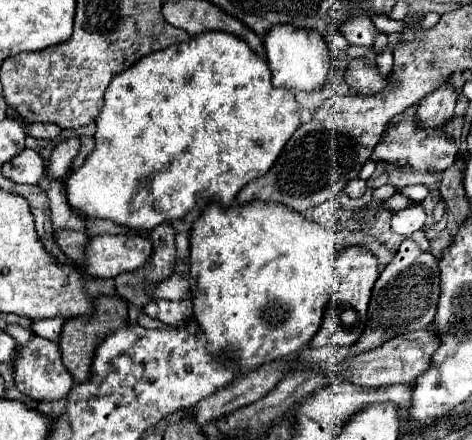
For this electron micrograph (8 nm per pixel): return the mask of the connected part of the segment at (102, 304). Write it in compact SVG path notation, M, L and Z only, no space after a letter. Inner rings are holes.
M100 296L96 298L96 312L90 320L70 320L64 322L62 336L60 336L60 352L62 352L62 362L72 374L74 382L86 382L88 374L92 370L92 358L96 354L96 346L108 338L108 334L116 332L118 328L128 326L128 306L122 298L116 296Z

